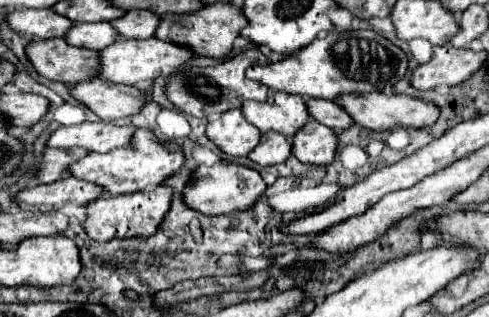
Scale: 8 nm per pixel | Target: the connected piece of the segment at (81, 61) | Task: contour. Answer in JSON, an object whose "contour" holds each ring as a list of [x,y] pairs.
{"contour":[[[63,38],[31,40],[25,46],[25,54],[37,74],[63,84],[83,82],[99,68],[97,52],[69,46]]]}

